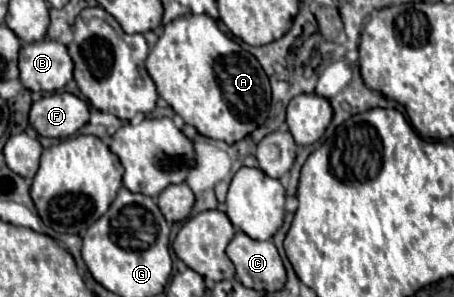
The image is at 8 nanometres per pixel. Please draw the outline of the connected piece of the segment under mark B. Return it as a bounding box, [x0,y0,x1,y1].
[20,39,74,91]

